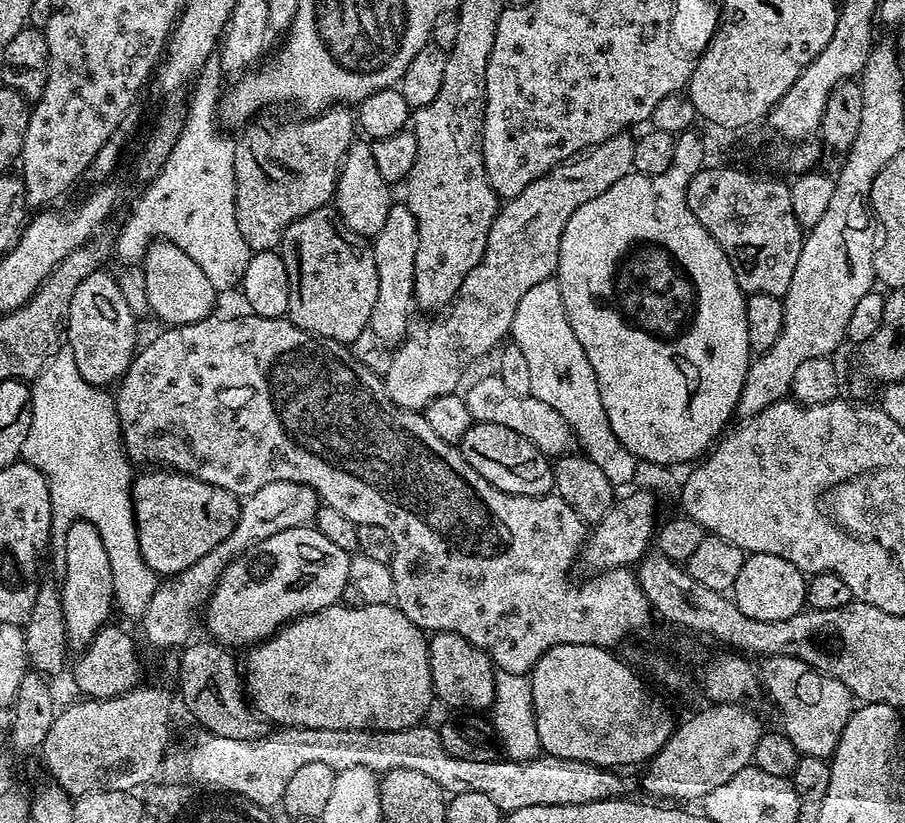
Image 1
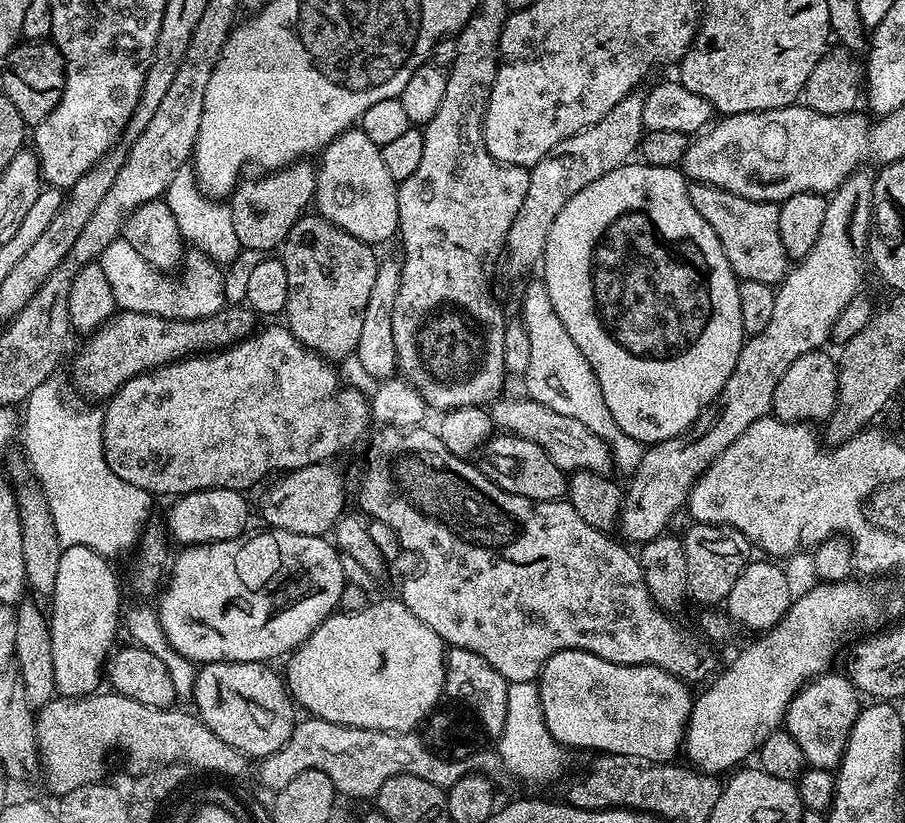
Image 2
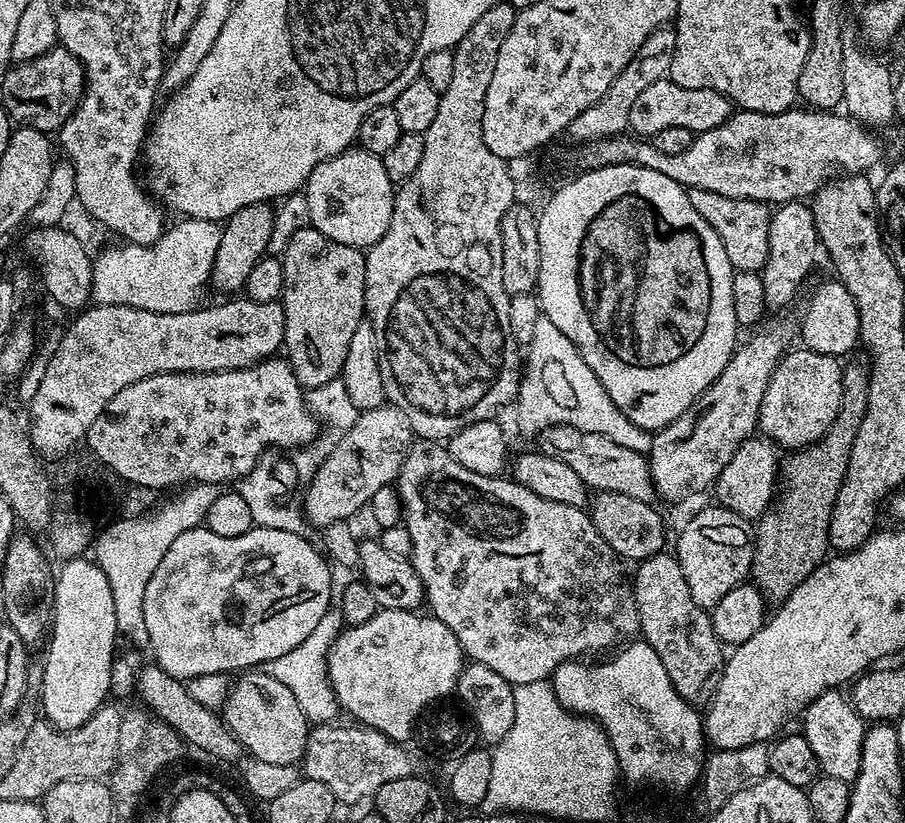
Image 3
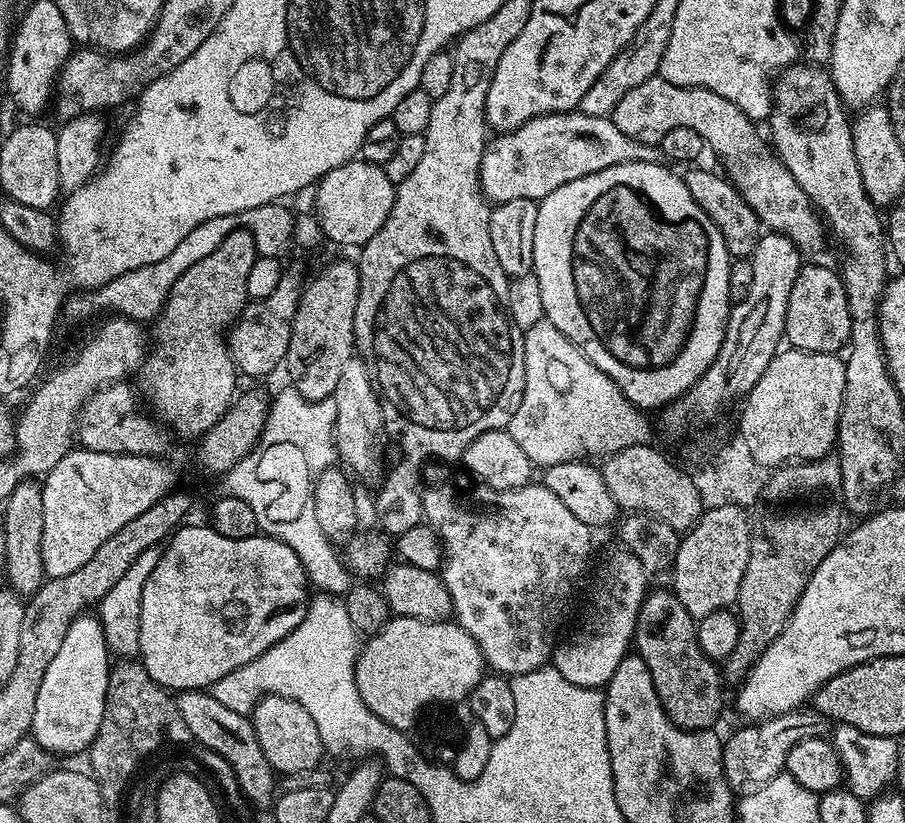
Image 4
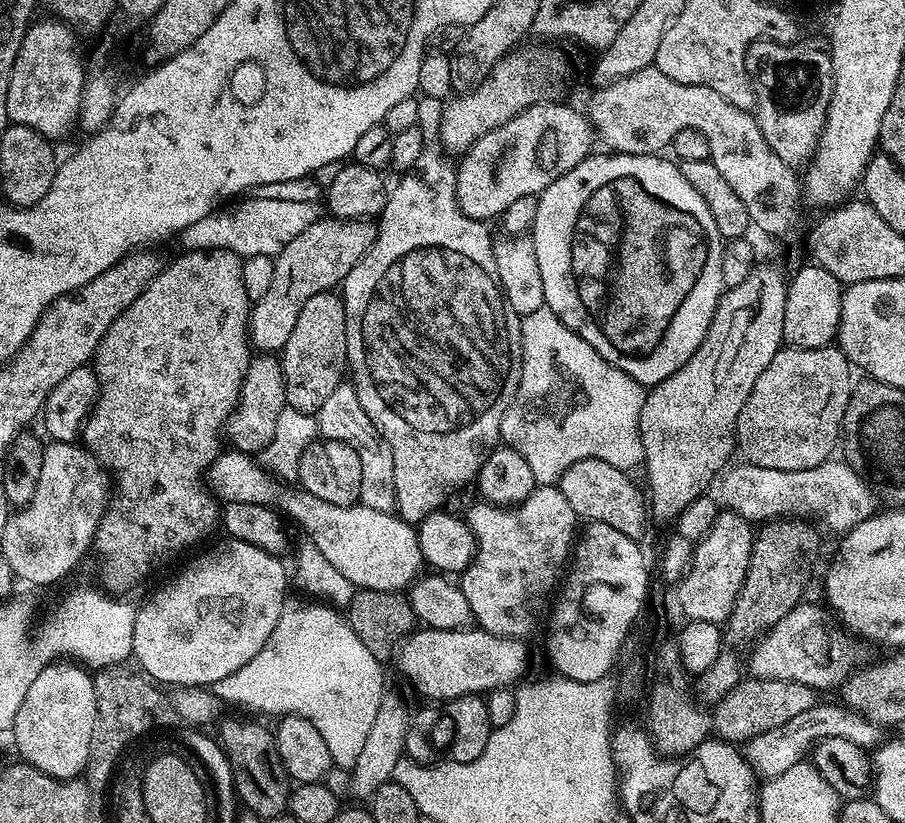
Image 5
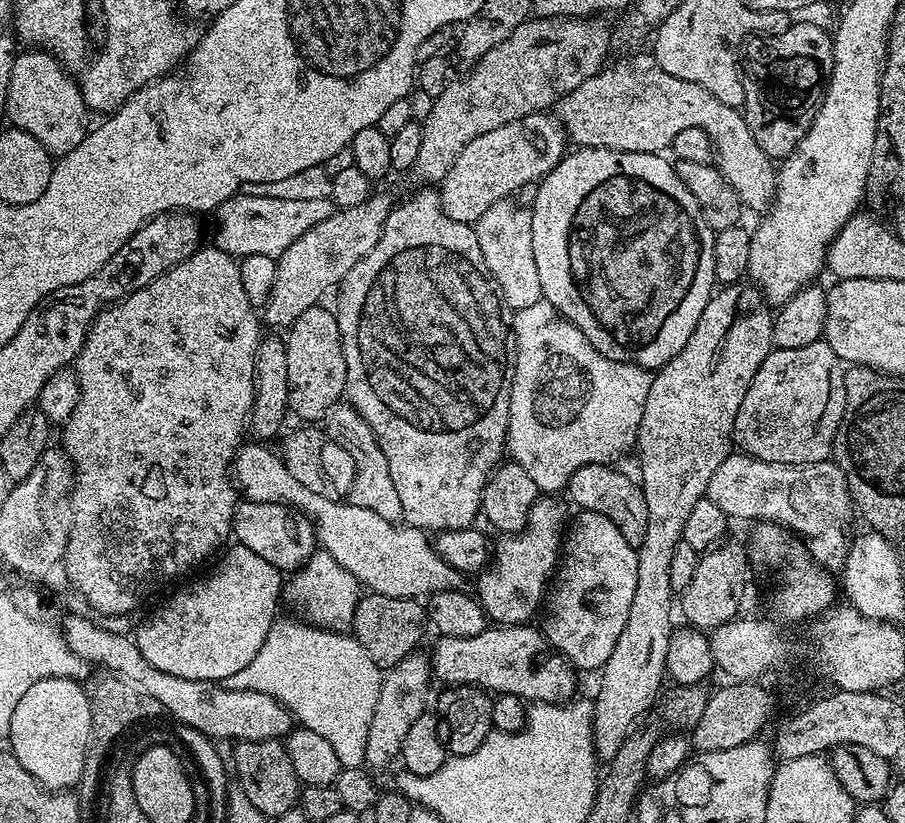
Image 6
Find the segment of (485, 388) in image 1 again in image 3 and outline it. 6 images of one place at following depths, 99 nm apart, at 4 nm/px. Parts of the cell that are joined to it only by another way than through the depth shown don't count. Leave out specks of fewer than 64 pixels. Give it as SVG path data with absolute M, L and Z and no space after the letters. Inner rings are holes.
M551 424L539 433L539 451L550 458L558 458L558 462L566 462L574 474L582 478L589 490L596 492L613 491L629 498L651 501L654 496L652 475L648 473L648 458L643 452L626 450L626 446L618 446L618 442L610 442L602 434L590 434L586 430L578 430L565 424Z

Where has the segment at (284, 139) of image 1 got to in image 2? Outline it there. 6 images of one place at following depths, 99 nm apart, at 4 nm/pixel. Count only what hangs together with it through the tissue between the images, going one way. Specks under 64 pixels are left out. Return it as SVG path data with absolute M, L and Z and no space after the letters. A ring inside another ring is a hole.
M307 159L298 160L295 164L288 164L284 168L265 171L256 174L253 180L241 179L237 183L230 197L234 234L238 234L238 242L245 249L253 248L256 254L268 254L271 248L279 249L290 234L290 230L298 223L301 216L309 211L316 194L316 169L315 163Z

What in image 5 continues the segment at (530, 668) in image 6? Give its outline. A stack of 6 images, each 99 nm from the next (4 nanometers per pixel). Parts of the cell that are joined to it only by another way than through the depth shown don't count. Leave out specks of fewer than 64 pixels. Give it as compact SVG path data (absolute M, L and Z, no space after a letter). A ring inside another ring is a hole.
M416 630L411 633L412 640L405 639L398 655L395 657L400 672L424 696L470 696L477 690L491 690L507 685L508 680L519 681L524 667L528 664L528 652L525 645L519 641L501 640L493 638L489 632L483 630L457 630L454 632L438 632L435 630Z

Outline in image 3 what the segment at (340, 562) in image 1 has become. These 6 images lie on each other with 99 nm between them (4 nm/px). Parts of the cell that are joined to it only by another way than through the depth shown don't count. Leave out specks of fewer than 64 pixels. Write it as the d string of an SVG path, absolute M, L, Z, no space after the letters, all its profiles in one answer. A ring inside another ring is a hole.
M206 526L195 528L194 530L186 530L186 534L178 534L178 539L172 543L170 550L166 550L166 554L162 557L162 562L158 565L158 570L154 570L154 575L150 577L150 583L146 586L146 599L142 602L142 610L146 614L146 634L148 635L147 647L152 648L154 655L154 663L162 670L166 670L166 674L170 674L176 680L187 682L194 679L196 676L202 674L218 674L219 672L225 674L236 674L241 670L252 670L257 666L267 666L274 658L282 658L282 654L290 654L290 650L294 650L296 644L306 642L306 638L310 638L310 630L314 630L314 626L318 626L318 622L322 622L322 618L330 611L331 602L334 600L334 588L332 592L332 570L333 567L326 559L325 553L319 547L317 549L310 541L307 540L307 535L299 532L287 532L286 530L274 530L273 528L261 528L254 526L246 534L238 534L238 538L222 538L222 534L214 534Z

